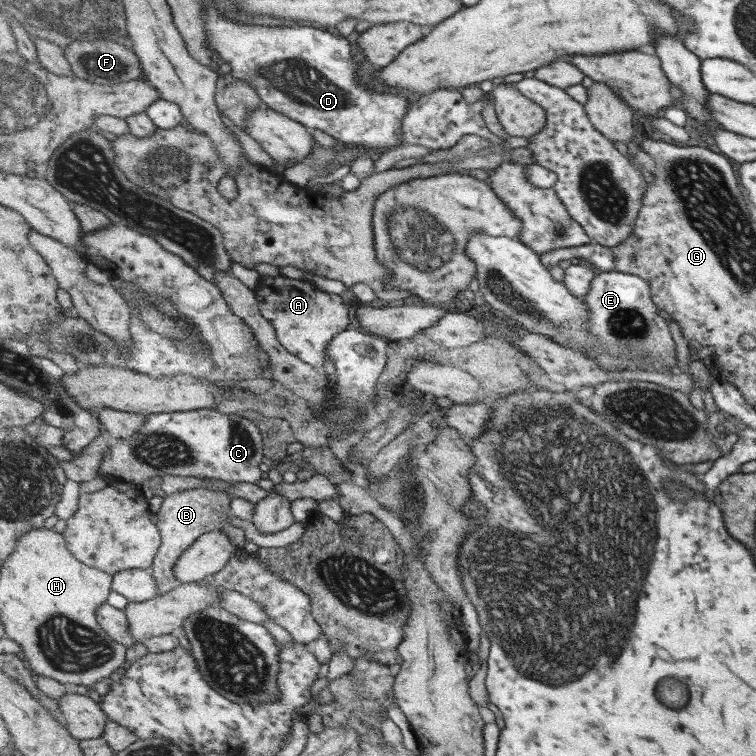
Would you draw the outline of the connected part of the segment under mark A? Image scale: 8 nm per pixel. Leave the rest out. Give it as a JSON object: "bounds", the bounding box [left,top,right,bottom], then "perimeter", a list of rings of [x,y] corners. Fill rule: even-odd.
{"bounds":[256,271,351,370],"perimeter":[[[286,271],[281,276],[265,276],[256,289],[261,313],[276,327],[281,344],[289,352],[301,357],[307,364],[321,370],[327,360],[327,349],[335,335],[347,330],[351,324],[346,296],[319,289],[317,285],[294,279]]]}

